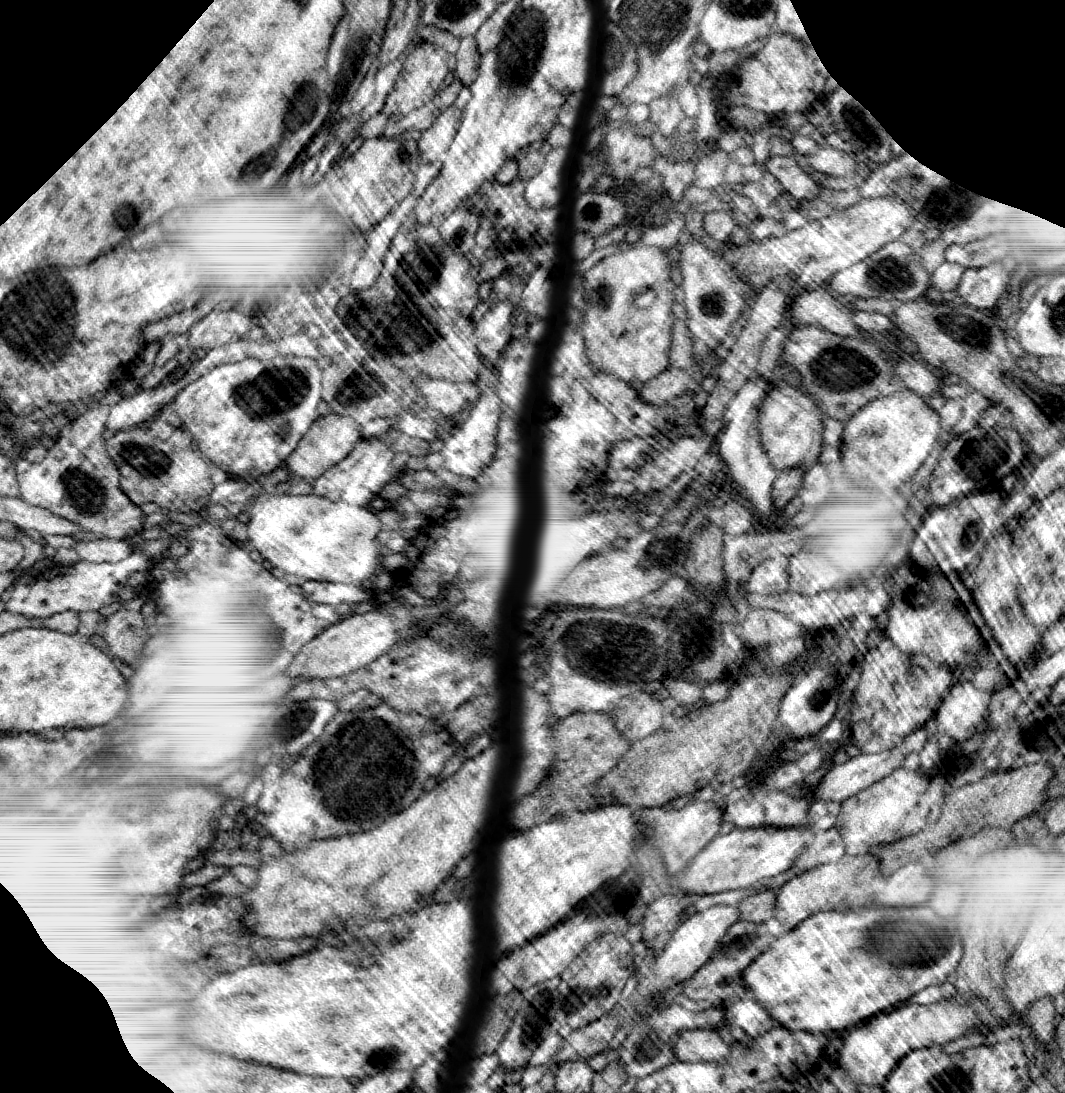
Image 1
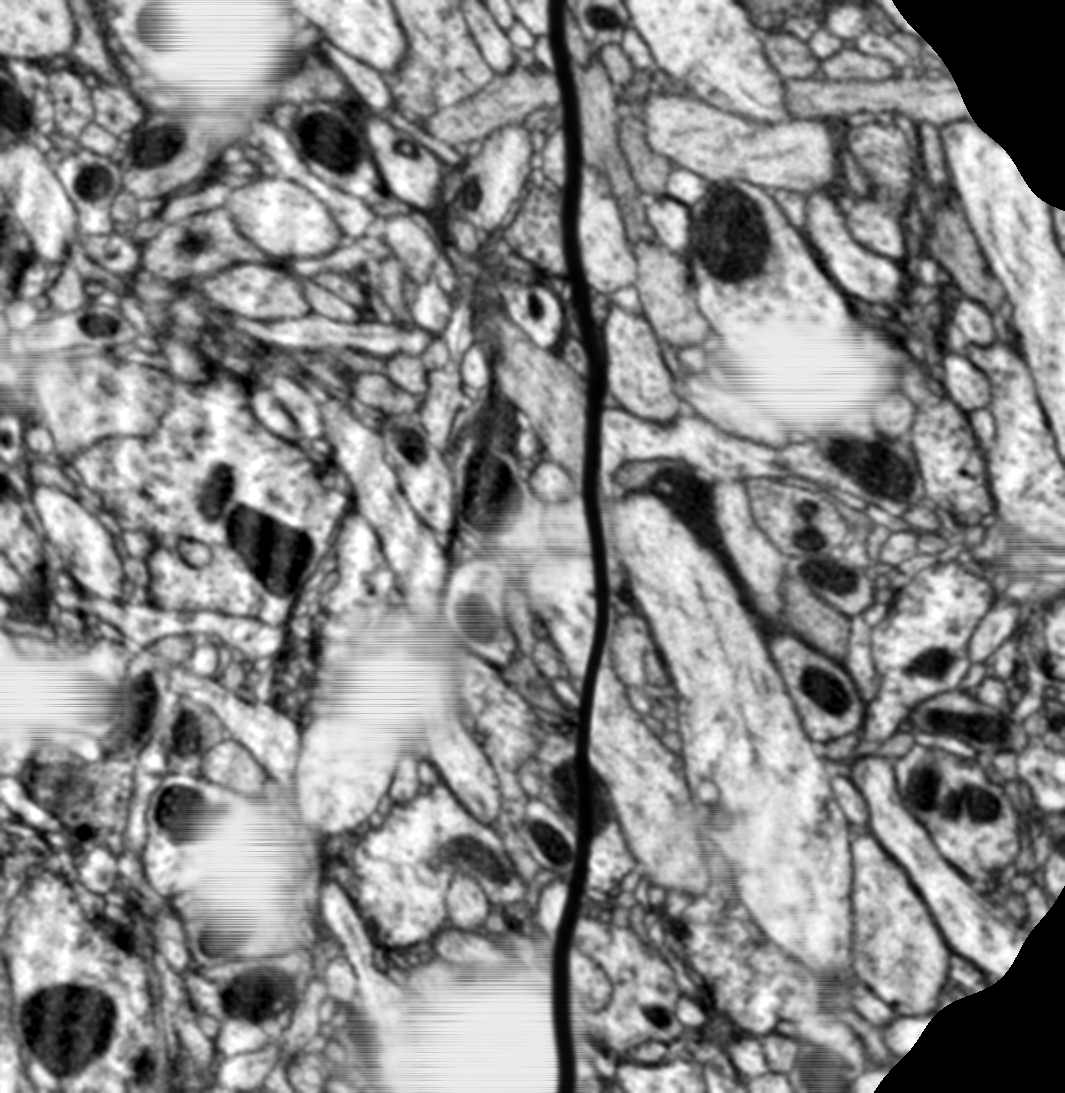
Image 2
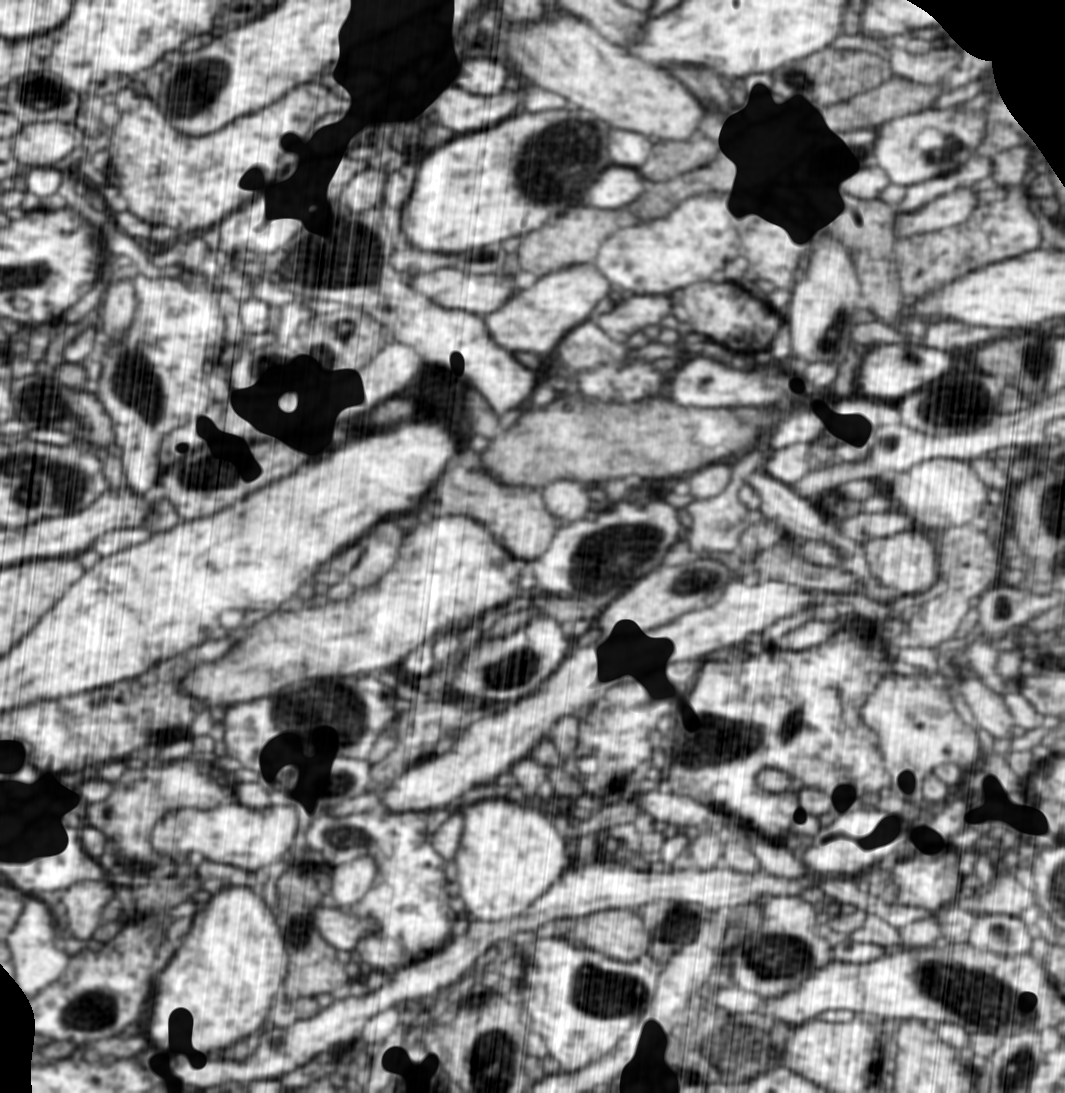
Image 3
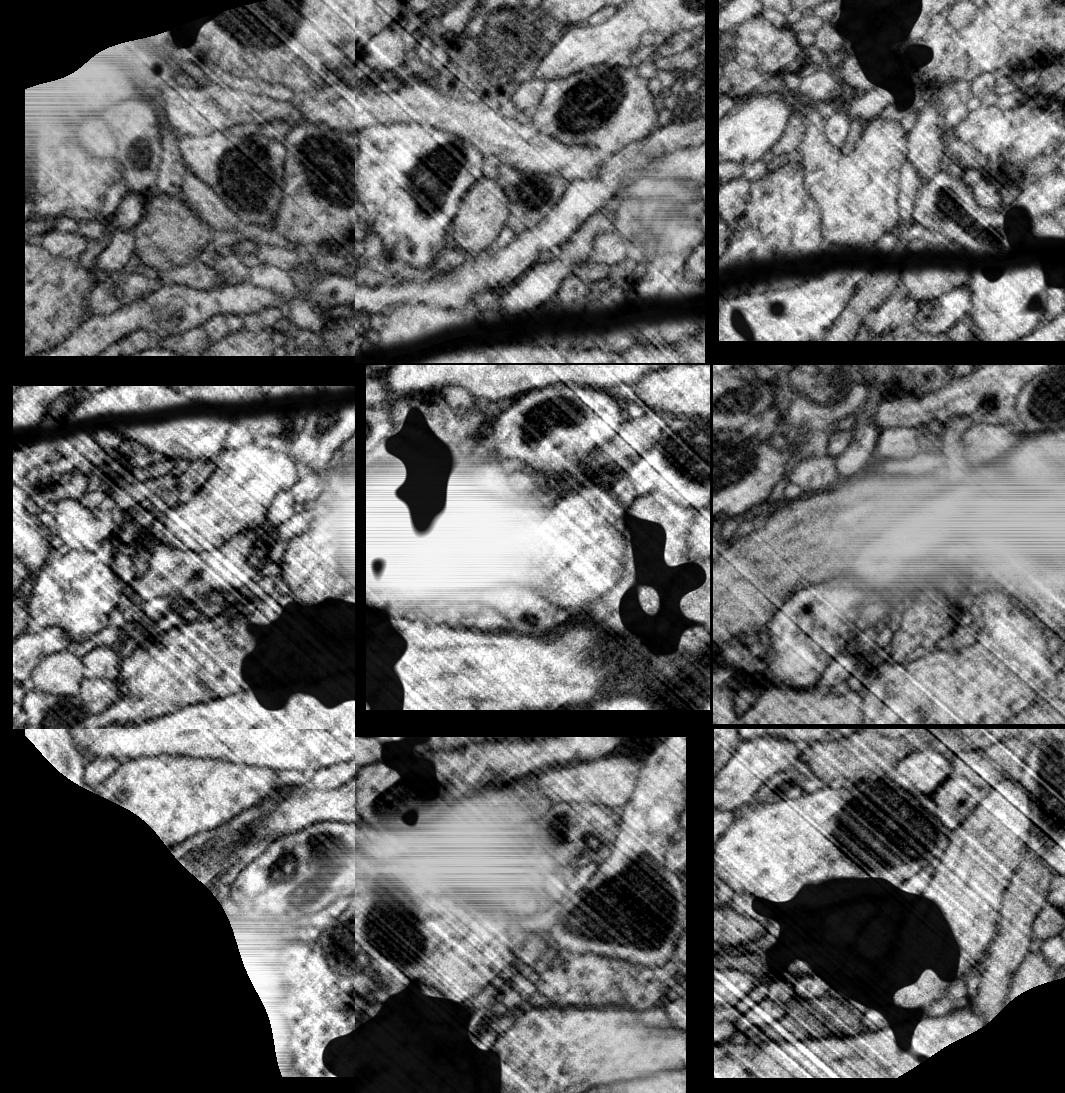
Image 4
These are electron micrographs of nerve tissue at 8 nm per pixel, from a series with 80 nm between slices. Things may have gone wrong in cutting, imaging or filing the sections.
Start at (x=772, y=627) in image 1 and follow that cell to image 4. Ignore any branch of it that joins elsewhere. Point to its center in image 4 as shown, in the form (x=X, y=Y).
(x=816, y=473)

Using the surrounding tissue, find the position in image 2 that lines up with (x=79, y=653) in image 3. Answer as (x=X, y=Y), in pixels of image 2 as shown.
(x=802, y=917)

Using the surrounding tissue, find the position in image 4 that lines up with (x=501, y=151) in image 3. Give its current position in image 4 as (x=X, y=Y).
(x=851, y=870)

